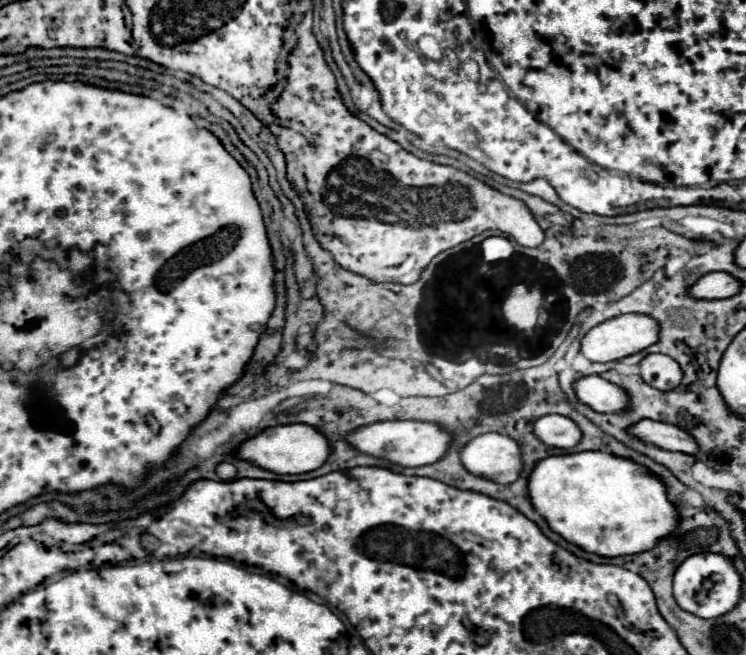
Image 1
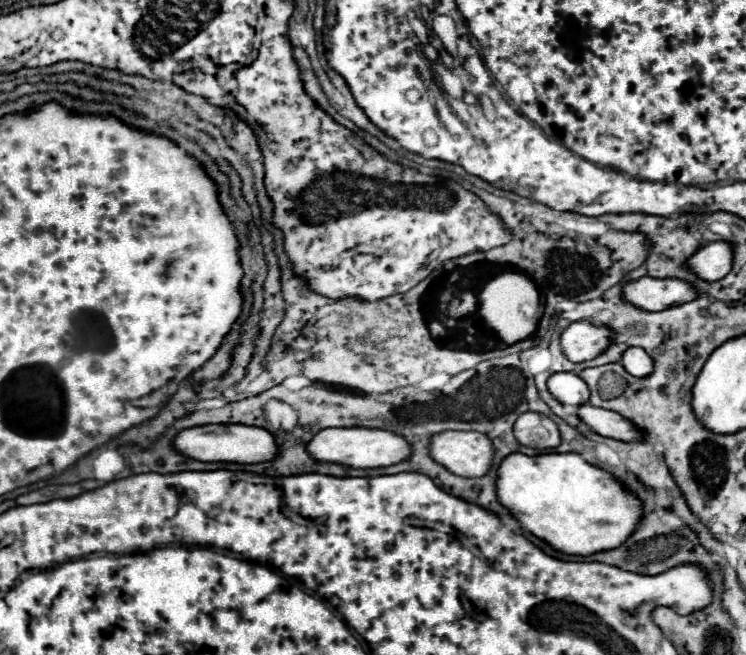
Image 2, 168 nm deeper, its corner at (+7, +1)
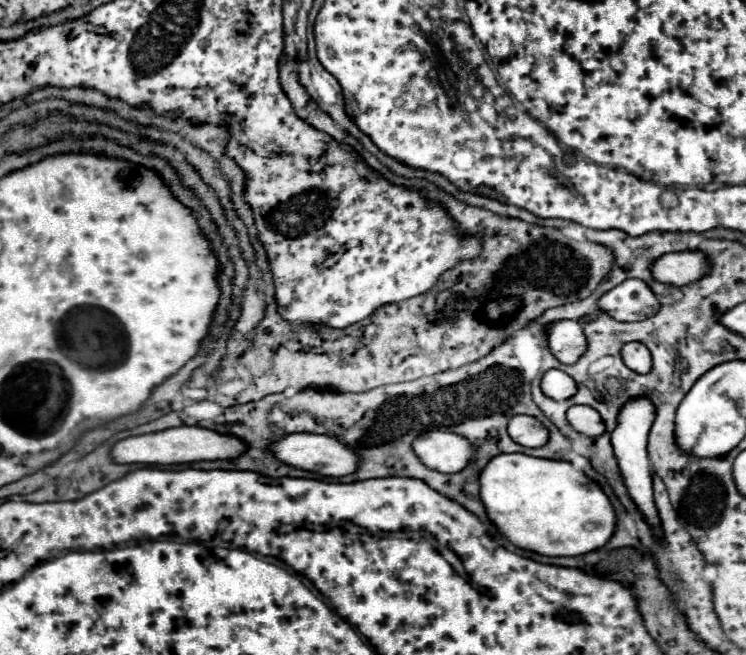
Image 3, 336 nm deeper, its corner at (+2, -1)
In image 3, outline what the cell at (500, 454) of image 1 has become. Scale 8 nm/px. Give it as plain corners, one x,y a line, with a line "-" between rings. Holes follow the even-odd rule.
429,430
413,440
413,452
431,470
455,474
461,472
473,458
471,444
453,432

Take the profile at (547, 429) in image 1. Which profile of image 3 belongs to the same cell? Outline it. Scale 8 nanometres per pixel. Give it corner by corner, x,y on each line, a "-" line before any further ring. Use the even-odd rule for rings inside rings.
513,416
507,424
509,436
527,448
539,448
549,440
549,432
531,416

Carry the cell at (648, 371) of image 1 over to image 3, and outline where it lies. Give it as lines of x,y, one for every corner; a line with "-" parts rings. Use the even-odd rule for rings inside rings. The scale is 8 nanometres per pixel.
627,342
621,350
623,362
627,368
639,374
647,374
651,370
651,354
649,348
641,342

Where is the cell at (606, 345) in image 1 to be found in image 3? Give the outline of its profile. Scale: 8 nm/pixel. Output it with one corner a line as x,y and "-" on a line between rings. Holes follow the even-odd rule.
561,320
547,326
547,346
551,354
563,364
575,364
587,350
581,322

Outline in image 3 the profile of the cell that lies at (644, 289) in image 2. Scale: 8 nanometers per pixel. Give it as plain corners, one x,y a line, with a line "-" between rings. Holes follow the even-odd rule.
629,278
597,300
597,308
619,322
637,322
659,310
659,300
641,280

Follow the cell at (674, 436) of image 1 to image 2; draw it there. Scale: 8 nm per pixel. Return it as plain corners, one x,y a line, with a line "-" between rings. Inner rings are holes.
584,404
576,410
576,414
600,436
608,436
622,442
634,442
644,438
644,432
640,432
640,428
636,428
634,424
628,424
628,420
624,420
624,416
620,416
618,412

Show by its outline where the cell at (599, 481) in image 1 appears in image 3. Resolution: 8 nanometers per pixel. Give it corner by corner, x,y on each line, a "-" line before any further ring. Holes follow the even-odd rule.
499,454
481,470
481,502
489,520
517,548
543,556
581,556
601,548
615,530
615,512
603,490
569,462

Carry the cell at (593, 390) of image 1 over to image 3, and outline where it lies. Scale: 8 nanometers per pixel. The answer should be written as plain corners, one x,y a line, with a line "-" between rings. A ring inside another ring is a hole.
549,370
541,378
541,390
545,396
549,396
553,400
565,400
577,392
577,384
563,370

